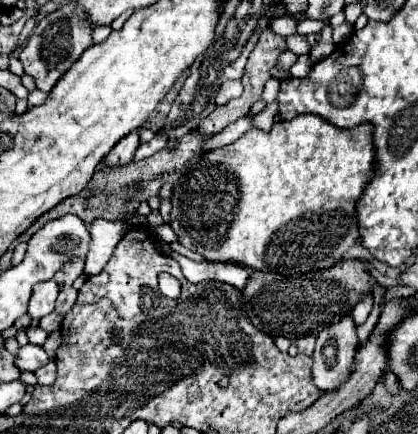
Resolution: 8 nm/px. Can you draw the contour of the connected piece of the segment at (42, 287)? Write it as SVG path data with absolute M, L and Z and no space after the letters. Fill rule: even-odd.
M54 280L50 282L40 282L38 286L34 286L34 294L30 298L30 306L28 306L28 314L34 320L44 318L46 314L50 314L54 310L56 304L56 296L58 296L58 284Z

